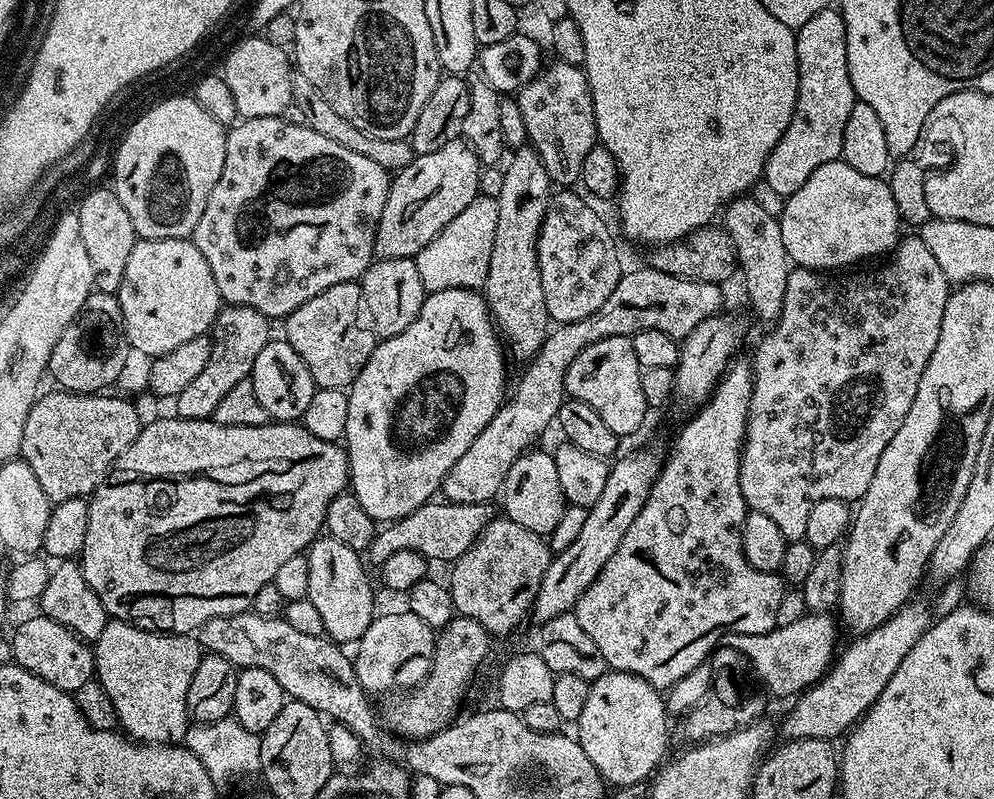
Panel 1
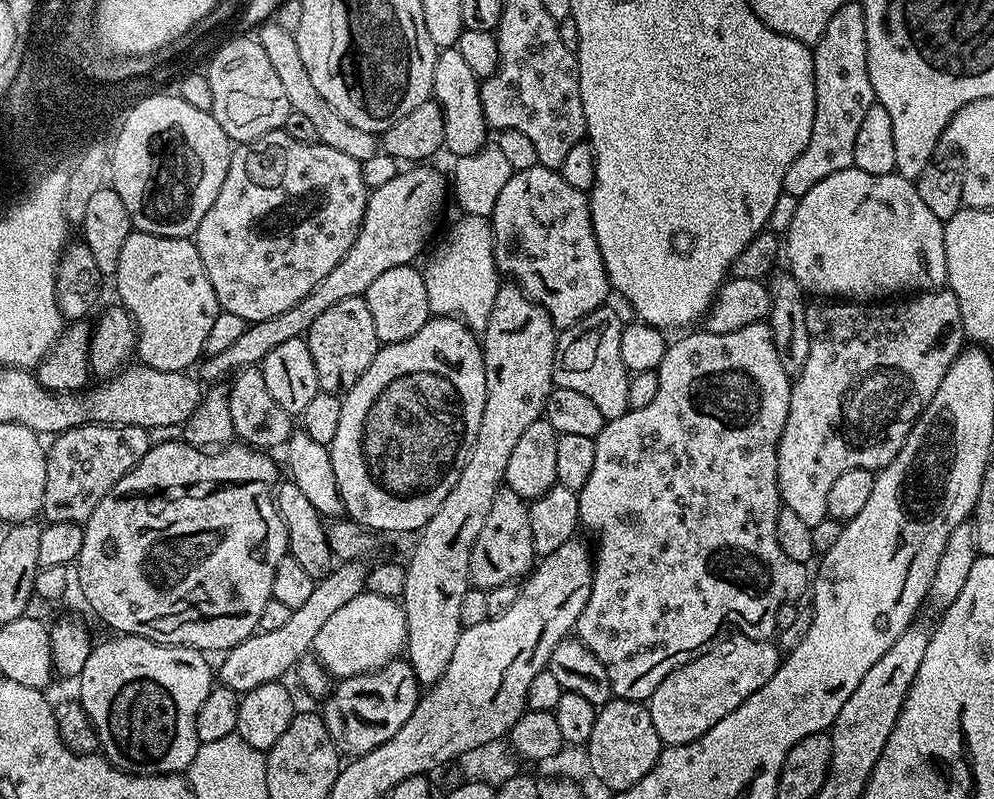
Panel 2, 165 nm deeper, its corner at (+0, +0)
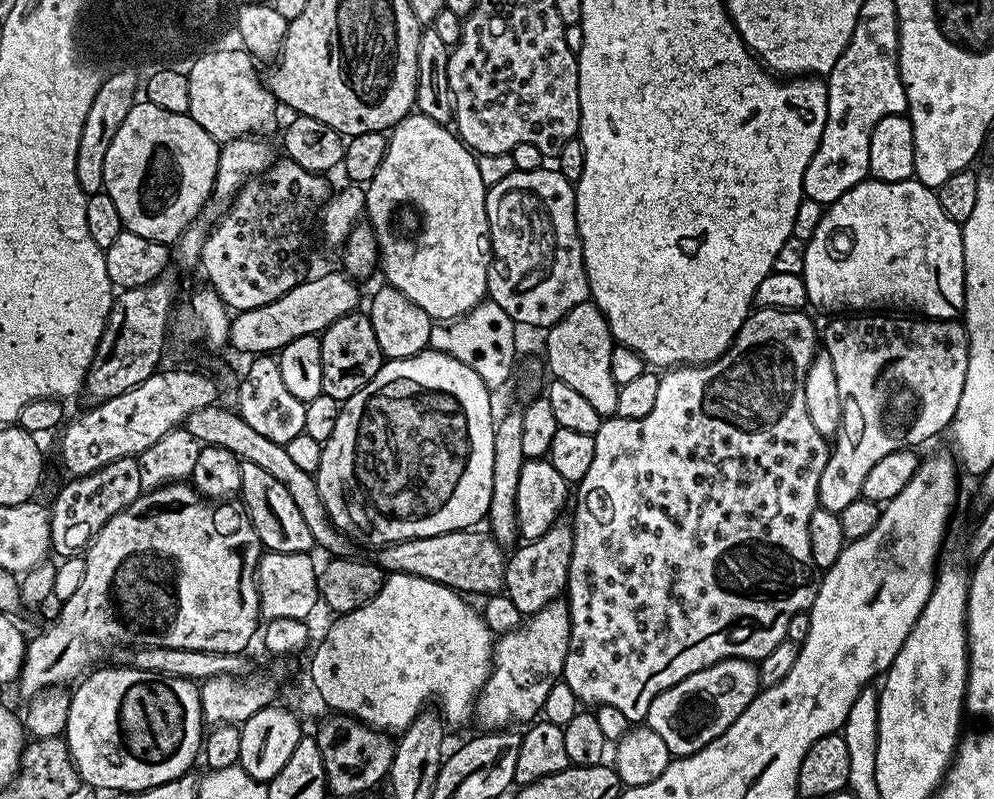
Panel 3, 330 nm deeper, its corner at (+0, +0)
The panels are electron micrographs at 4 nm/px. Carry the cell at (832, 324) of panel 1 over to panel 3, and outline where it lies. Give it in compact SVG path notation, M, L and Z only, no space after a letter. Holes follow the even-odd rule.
M840 314L837 320L832 320L822 328L822 348L830 354L830 362L834 362L834 374L838 378L838 394L842 398L842 422L836 431L834 443L831 445L826 470L822 470L822 479L818 482L819 507L840 513L850 506L850 502L861 499L860 491L862 482L866 482L866 474L886 454L903 452L905 449L912 450L915 444L924 444L927 440L932 440L940 431L947 429L952 423L954 414L958 410L958 402L962 398L962 386L966 386L966 362L968 361L968 335L963 323L959 319L954 320L929 320L927 318L909 318L904 314Z

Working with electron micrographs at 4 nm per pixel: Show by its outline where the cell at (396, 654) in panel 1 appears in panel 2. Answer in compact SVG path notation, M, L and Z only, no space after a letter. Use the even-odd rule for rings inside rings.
M397 658L391 660L386 666L376 669L375 672L363 672L361 676L346 676L339 681L340 684L329 691L326 699L323 701L324 709L322 709L322 715L326 722L326 730L330 730L330 738L336 744L337 748L340 749L341 753L347 754L349 757L355 758L357 756L365 756L367 752L373 752L378 746L382 746L386 742L390 742L390 738L394 738L394 734L398 734L398 730L402 730L402 726L406 726L406 722L410 722L410 714L414 714L414 706L418 706L420 697L422 695L422 686L416 680L416 675L412 669L411 664L408 663L407 659Z

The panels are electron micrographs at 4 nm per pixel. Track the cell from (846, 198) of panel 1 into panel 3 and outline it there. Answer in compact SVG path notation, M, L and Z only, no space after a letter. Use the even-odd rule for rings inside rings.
M871 178L858 182L842 198L827 205L821 214L821 221L813 230L813 236L806 241L804 246L804 270L803 278L806 282L806 294L808 304L816 308L840 308L836 310L880 310L885 304L888 310L903 310L906 312L919 314L929 320L954 320L963 313L964 310L964 255L962 246L964 245L964 233L961 225L956 224L946 210L942 210L942 202L939 195L933 189L926 187L915 178L903 180L902 182L882 182Z

